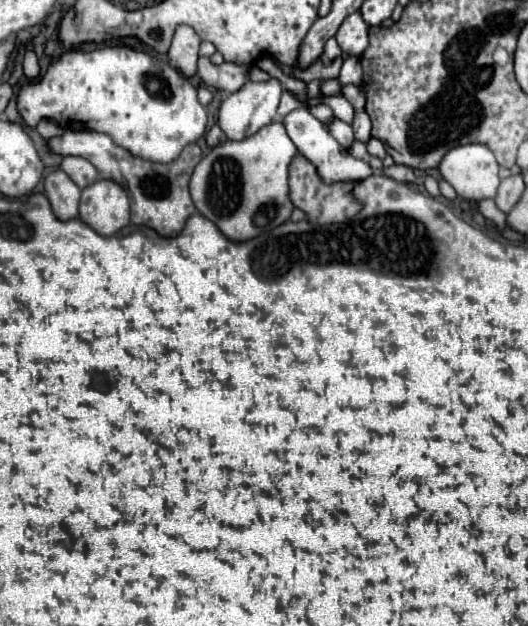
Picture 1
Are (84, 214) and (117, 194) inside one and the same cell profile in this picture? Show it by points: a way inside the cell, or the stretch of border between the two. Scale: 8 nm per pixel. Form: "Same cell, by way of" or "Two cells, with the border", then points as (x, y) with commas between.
Same cell, by way of (88, 218)

